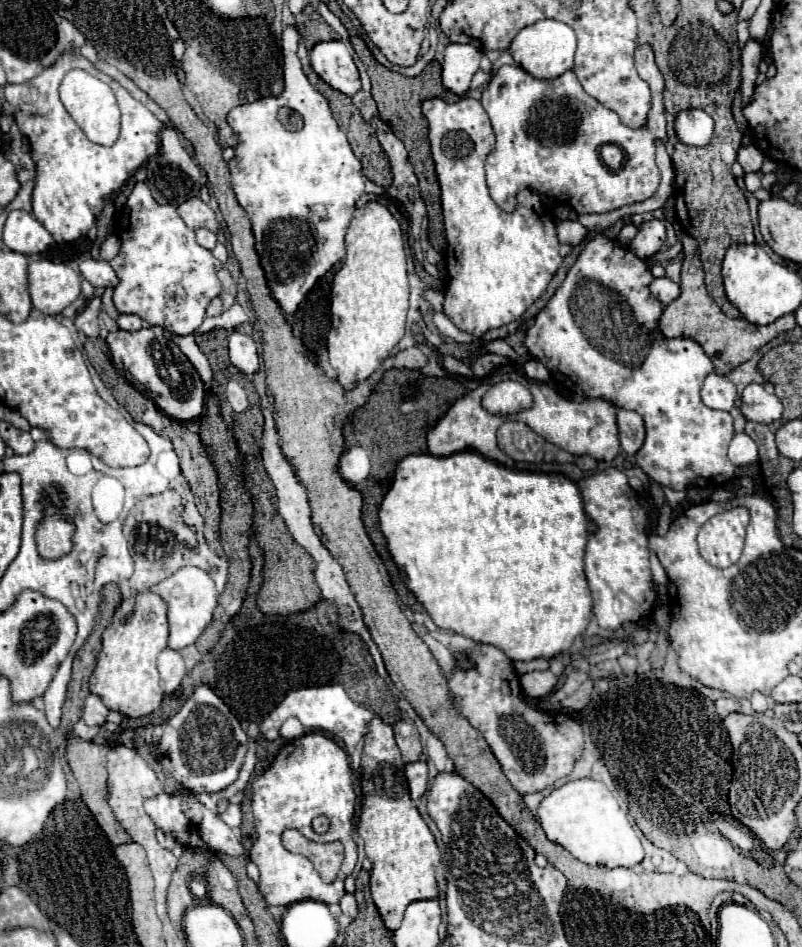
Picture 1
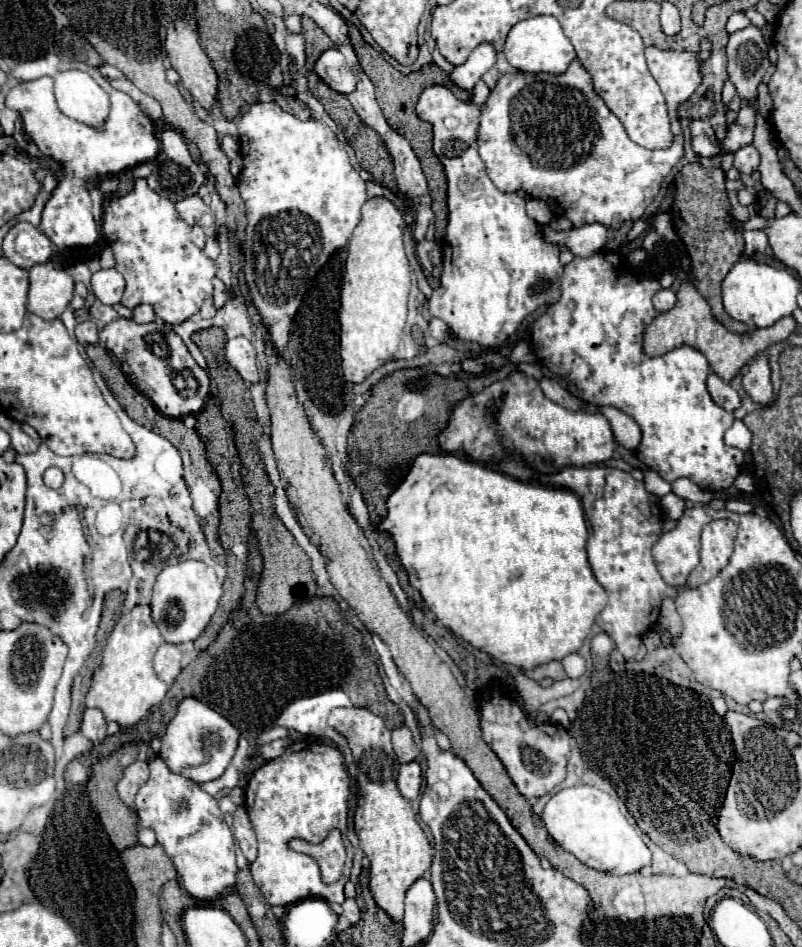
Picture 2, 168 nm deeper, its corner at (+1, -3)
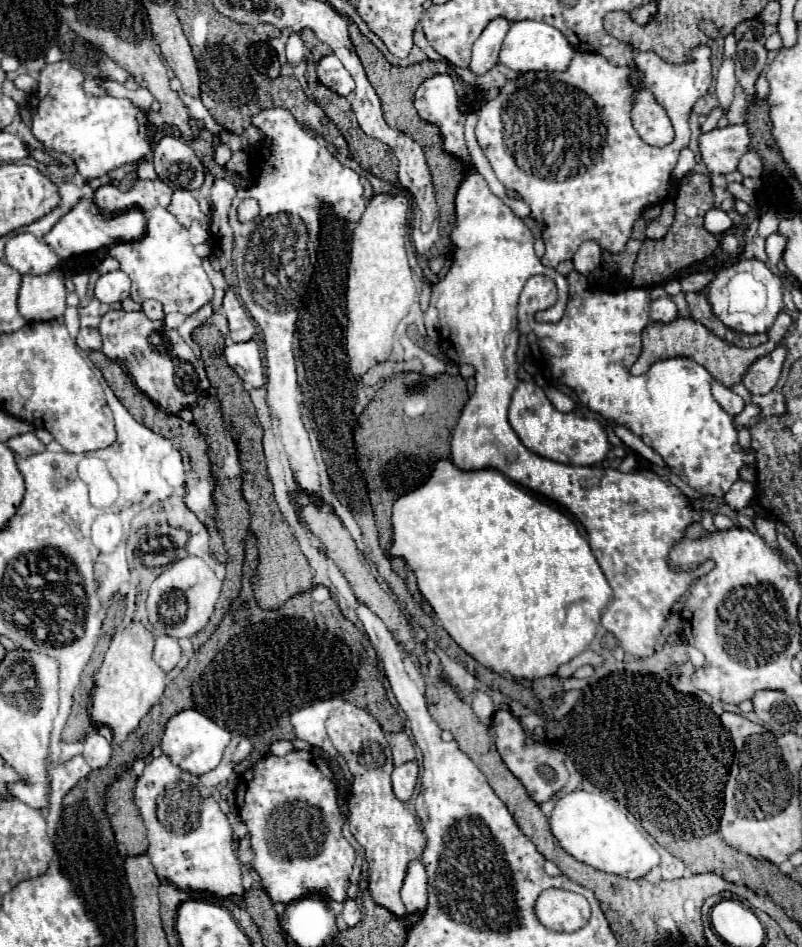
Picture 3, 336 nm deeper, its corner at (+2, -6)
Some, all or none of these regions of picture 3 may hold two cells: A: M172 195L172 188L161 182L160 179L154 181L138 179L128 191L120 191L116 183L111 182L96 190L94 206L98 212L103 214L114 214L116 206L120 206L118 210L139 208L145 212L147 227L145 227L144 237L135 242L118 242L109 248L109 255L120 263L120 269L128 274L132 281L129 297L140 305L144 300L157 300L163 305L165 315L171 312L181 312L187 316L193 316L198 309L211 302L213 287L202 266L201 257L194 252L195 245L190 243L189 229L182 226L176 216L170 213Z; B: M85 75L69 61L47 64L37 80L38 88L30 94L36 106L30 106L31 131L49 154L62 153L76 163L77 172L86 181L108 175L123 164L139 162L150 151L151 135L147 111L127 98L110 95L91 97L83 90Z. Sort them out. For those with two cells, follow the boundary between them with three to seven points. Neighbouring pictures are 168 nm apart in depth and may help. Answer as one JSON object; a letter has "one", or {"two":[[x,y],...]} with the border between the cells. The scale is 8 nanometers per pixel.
{"A":"one","B":"one"}

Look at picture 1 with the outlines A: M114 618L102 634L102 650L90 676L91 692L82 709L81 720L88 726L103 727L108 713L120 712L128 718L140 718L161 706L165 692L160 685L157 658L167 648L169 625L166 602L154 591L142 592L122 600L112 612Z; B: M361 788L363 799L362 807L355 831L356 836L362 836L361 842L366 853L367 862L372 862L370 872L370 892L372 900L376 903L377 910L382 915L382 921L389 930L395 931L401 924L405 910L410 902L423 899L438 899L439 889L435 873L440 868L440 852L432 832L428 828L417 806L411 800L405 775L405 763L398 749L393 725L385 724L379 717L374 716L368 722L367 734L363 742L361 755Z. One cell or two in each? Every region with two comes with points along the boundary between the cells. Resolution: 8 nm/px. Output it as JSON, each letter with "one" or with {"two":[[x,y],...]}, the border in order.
{"A":{"two":[[90,693],[96,695],[111,710]]},"B":"one"}

